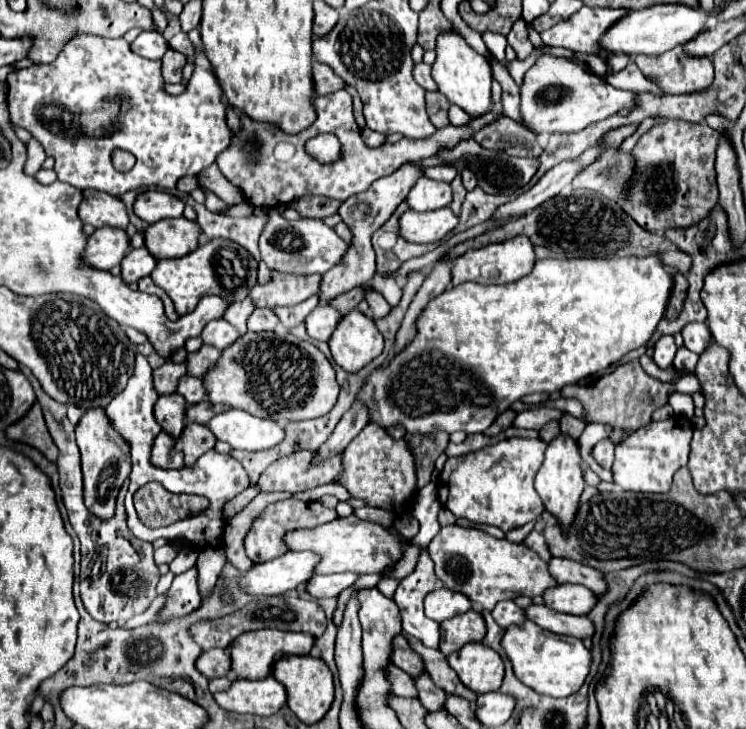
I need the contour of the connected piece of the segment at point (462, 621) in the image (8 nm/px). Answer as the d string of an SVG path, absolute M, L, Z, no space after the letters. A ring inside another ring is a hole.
M470 609L462 615L456 615L442 625L442 643L440 651L448 657L454 649L462 649L466 643L478 643L486 635L486 623L476 609Z

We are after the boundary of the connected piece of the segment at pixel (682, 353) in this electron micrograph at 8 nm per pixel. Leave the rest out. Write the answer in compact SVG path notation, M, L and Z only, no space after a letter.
M680 347L678 353L676 353L676 357L674 357L674 367L682 369L682 371L694 371L696 361L698 361L696 353L690 353L690 349Z

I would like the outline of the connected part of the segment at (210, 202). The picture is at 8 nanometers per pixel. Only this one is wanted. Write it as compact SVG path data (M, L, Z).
M202 187L202 189L204 189L204 193L206 193L206 203L204 203L204 205L206 205L210 211L220 213L220 211L226 207L226 203L224 203L222 199L218 199L218 197L216 197L212 191L208 191L206 187Z

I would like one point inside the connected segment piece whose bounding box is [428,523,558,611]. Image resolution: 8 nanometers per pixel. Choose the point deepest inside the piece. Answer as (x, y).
(487, 570)

